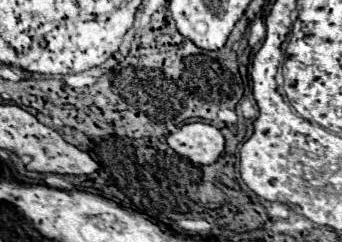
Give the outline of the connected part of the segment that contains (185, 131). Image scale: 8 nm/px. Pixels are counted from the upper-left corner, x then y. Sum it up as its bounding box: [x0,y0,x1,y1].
[166,123,224,165]

